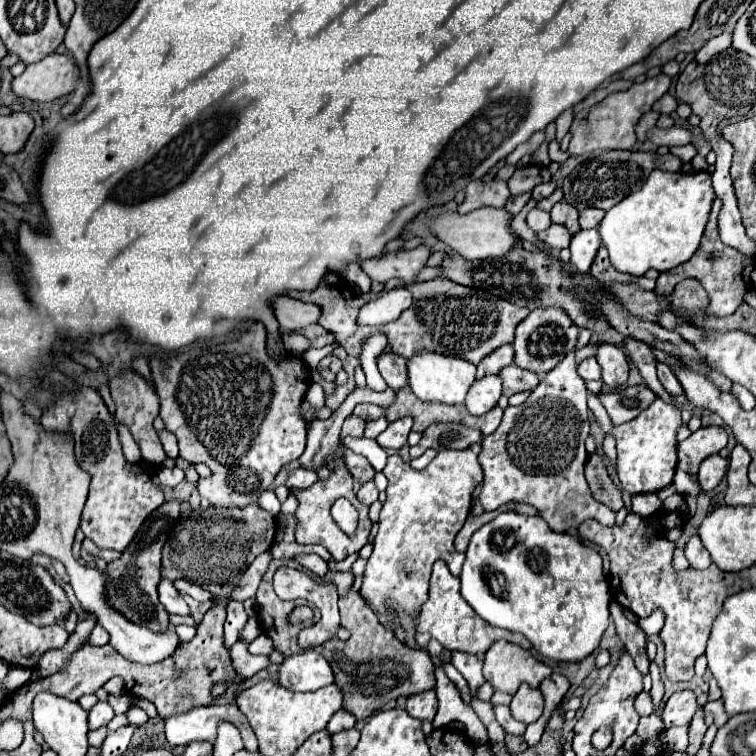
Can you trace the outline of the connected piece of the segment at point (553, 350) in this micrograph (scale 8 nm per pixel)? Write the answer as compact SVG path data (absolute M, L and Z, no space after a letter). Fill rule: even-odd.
M538 307L538 309L530 311L530 315L516 327L514 363L536 375L546 375L574 349L576 339L578 339L578 327L570 321L570 317L564 313L564 309Z

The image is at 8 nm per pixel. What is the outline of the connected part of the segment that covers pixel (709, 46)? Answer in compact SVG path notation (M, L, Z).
M722 33L722 35L714 37L712 41L708 41L708 43L696 53L696 63L698 63L698 65L704 65L704 63L710 61L716 53L728 49L728 47L730 47L730 41L732 41L730 35L732 35L732 33Z

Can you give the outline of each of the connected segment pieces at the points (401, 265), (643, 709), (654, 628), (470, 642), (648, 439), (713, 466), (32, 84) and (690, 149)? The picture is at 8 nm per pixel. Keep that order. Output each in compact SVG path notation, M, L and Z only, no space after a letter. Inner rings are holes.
M418 245L416 249L396 251L380 259L364 261L360 267L372 281L378 283L386 283L388 279L402 279L404 283L414 283L418 273L426 267L430 253L432 251L428 245Z
M642 691L642 693L636 697L636 711L638 711L638 715L650 715L650 713L654 711L654 703L652 703L650 693Z
M656 611L656 613L652 613L652 615L648 617L648 621L638 621L638 625L644 629L646 635L654 635L654 633L658 633L658 631L662 629L662 625L664 625L664 613L662 613L662 611Z
M436 561L434 571L432 571L432 579L430 579L430 593L428 593L428 601L422 605L422 611L418 615L418 625L416 625L416 633L430 633L436 641L442 643L444 649L448 651L466 651L466 653L474 653L474 655L482 655L488 651L488 647L498 641L498 639L506 639L514 645L520 645L522 649L530 649L530 641L520 635L520 633L504 633L498 631L496 627L492 627L490 623L486 623L484 619L480 619L472 607L462 599L460 595L460 579L454 577L448 571L448 565L444 561Z
M656 399L636 419L612 429L616 437L616 469L622 487L628 493L654 493L672 483L678 463L678 431L682 429L682 425L684 421L680 417L680 409L676 409L674 403L664 403L662 399Z
M720 455L706 457L700 465L700 471L698 471L698 481L700 481L702 489L712 491L726 477L726 471L728 471L726 459L722 459Z
M50 53L38 63L26 65L24 73L12 79L12 91L32 101L52 101L74 89L74 59Z
M688 144L684 146L671 147L670 153L679 157L682 162L689 163L697 154L697 150L692 144Z

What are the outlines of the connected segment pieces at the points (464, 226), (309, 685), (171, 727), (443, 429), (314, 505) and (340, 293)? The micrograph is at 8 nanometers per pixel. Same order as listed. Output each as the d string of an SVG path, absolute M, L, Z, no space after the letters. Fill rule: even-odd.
M484 207L484 209L476 209L472 213L466 213L466 215L460 215L460 213L438 215L432 221L432 231L442 243L446 243L454 251L458 251L464 259L476 261L476 259L502 257L504 253L512 251L518 245L518 237L512 231L510 223L512 223L512 215L508 211Z
M318 651L290 655L280 665L280 685L292 691L322 689L334 683L334 673L328 661Z
M208 705L208 707L194 707L188 713L174 715L164 721L166 739L170 745L188 745L192 741L216 741L218 723L230 721L234 723L244 739L244 749L258 751L258 739L248 725L248 719L236 705Z
M434 423L424 433L418 445L410 447L410 457L420 457L426 449L464 449L470 443L480 443L484 435L478 429L464 427L460 423Z
M338 455L338 461L336 461L336 467L332 469L332 475L328 481L316 481L314 485L310 485L308 489L296 489L296 497L300 501L300 507L296 511L296 519L298 519L298 527L296 527L296 541L298 543L318 543L318 545L324 545L328 549L328 553L332 555L334 561L344 561L348 555L354 555L358 549L362 549L368 541L368 533L370 533L370 519L368 519L368 507L362 505L354 491L352 491L352 477L342 461L342 457ZM338 497L346 497L360 513L360 523L358 523L358 531L354 537L348 537L344 535L336 523L332 521L330 517L330 507L334 505L334 501Z
M328 273L328 277L324 277L324 281L320 283L320 287L312 293L288 293L290 297L294 299L300 299L300 301L306 301L306 303L316 303L322 307L322 319L318 321L324 329L336 333L336 341L346 349L348 355L354 355L354 357L360 357L362 353L362 343L372 337L374 333L382 331L382 327L370 327L370 325L358 325L358 311L364 307L366 301L364 295L362 297L354 297L352 295L352 289L348 287L348 281L336 273Z

